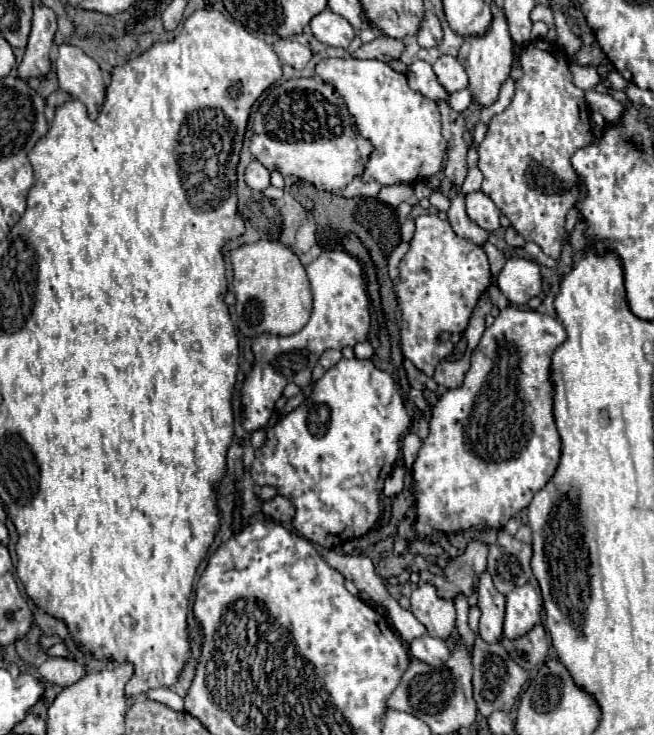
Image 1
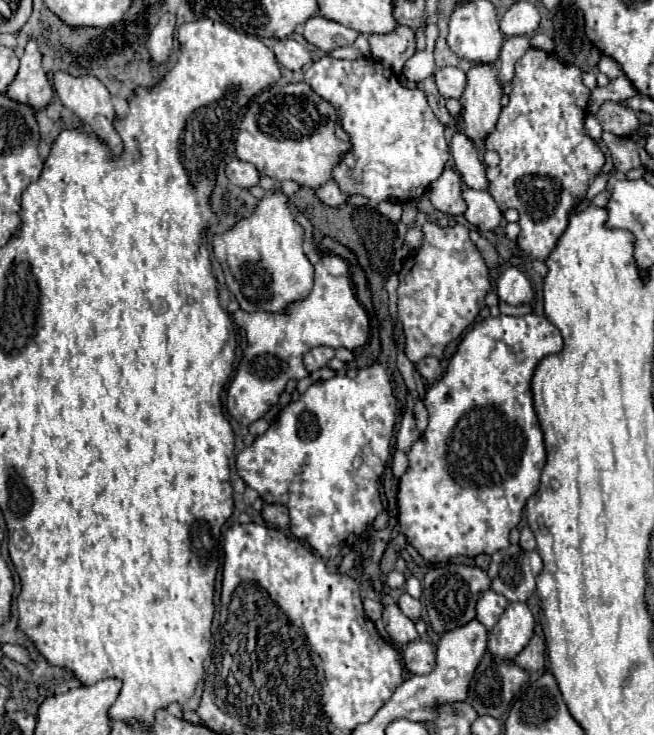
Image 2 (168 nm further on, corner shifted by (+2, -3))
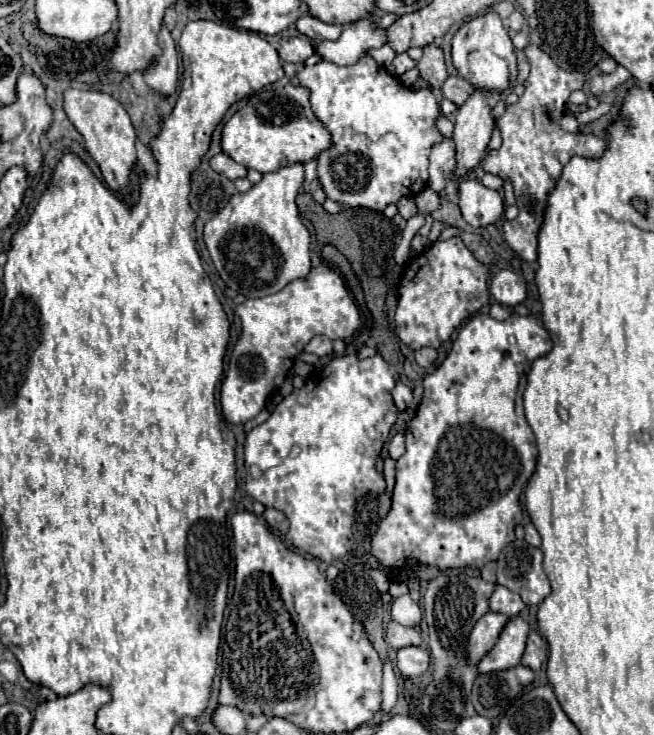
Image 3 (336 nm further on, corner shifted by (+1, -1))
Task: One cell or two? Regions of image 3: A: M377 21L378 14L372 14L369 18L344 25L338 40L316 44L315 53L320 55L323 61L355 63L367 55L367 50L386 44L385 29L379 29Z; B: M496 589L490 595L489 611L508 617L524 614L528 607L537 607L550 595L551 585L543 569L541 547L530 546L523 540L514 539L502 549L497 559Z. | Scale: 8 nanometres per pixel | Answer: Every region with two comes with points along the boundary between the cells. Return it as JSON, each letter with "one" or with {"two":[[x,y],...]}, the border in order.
{"A":"one","B":{"two":[[497,585],[504,585],[513,591],[527,607]]}}

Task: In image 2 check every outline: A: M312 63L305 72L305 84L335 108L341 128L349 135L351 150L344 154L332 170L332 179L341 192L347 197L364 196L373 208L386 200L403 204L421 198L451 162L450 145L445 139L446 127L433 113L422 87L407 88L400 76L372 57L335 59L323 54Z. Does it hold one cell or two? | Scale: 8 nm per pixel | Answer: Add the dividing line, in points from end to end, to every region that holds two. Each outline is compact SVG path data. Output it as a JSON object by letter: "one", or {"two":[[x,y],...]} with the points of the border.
{"A":"one"}

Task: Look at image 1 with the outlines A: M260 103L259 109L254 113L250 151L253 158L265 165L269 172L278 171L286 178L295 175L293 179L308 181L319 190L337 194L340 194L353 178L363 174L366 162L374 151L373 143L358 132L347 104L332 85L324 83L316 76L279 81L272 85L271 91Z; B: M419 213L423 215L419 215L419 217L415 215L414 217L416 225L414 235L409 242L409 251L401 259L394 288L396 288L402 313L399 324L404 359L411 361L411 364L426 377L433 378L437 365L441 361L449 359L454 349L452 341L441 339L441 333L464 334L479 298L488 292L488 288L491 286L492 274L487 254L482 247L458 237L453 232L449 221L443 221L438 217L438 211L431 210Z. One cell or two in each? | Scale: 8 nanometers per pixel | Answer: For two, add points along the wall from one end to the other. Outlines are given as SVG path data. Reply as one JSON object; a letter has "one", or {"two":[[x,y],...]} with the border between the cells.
{"A":"one","B":"one"}

